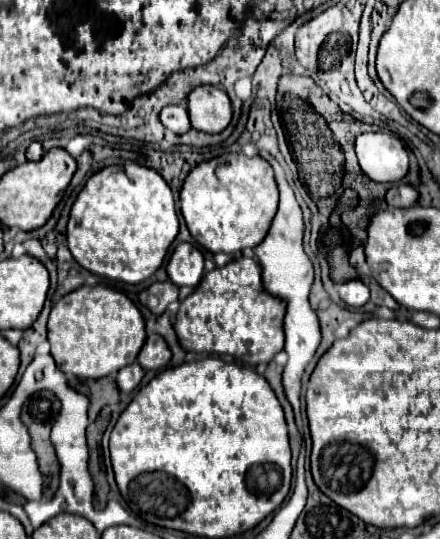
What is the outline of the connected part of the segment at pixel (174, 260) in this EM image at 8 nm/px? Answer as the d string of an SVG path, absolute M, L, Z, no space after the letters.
M181 243L173 249L167 261L167 275L169 281L175 285L189 285L197 287L203 277L203 255L191 243Z

